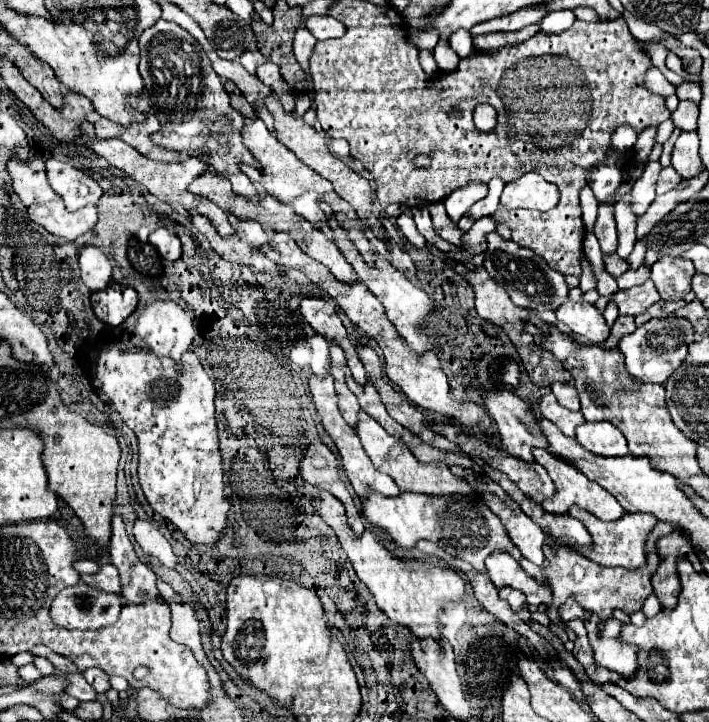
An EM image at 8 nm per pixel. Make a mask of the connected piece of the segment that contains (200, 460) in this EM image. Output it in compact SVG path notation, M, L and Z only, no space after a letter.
M110 345L98 357L96 377L102 381L104 393L114 403L122 421L136 433L140 449L138 477L142 491L152 509L174 523L192 543L212 545L224 533L228 501L222 485L222 459L218 451L218 429L214 419L214 381L204 371L200 359L188 351L180 361L170 357L156 357L154 353L124 353Z

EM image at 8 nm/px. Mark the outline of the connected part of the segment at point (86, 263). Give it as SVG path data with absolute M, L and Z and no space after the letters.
M88 245L80 251L80 275L92 293L102 291L112 281L112 265L100 249Z

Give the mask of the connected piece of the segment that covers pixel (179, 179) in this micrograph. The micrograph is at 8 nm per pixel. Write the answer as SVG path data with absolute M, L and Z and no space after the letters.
M84 123L82 125L82 143L88 145L94 153L98 153L100 157L104 157L110 165L122 169L124 173L128 173L130 177L134 177L138 183L142 183L152 195L156 195L160 201L164 203L178 203L182 205L184 209L196 209L198 207L199 196L192 195L188 191L188 185L196 179L196 175L202 175L208 165L202 163L200 159L186 159L182 163L158 163L158 161L148 161L144 155L140 155L134 147L130 147L128 143L120 141L120 139L98 139L94 129L92 129L92 123Z

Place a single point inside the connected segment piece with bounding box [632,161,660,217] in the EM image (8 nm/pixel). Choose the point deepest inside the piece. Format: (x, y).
(643, 191)

